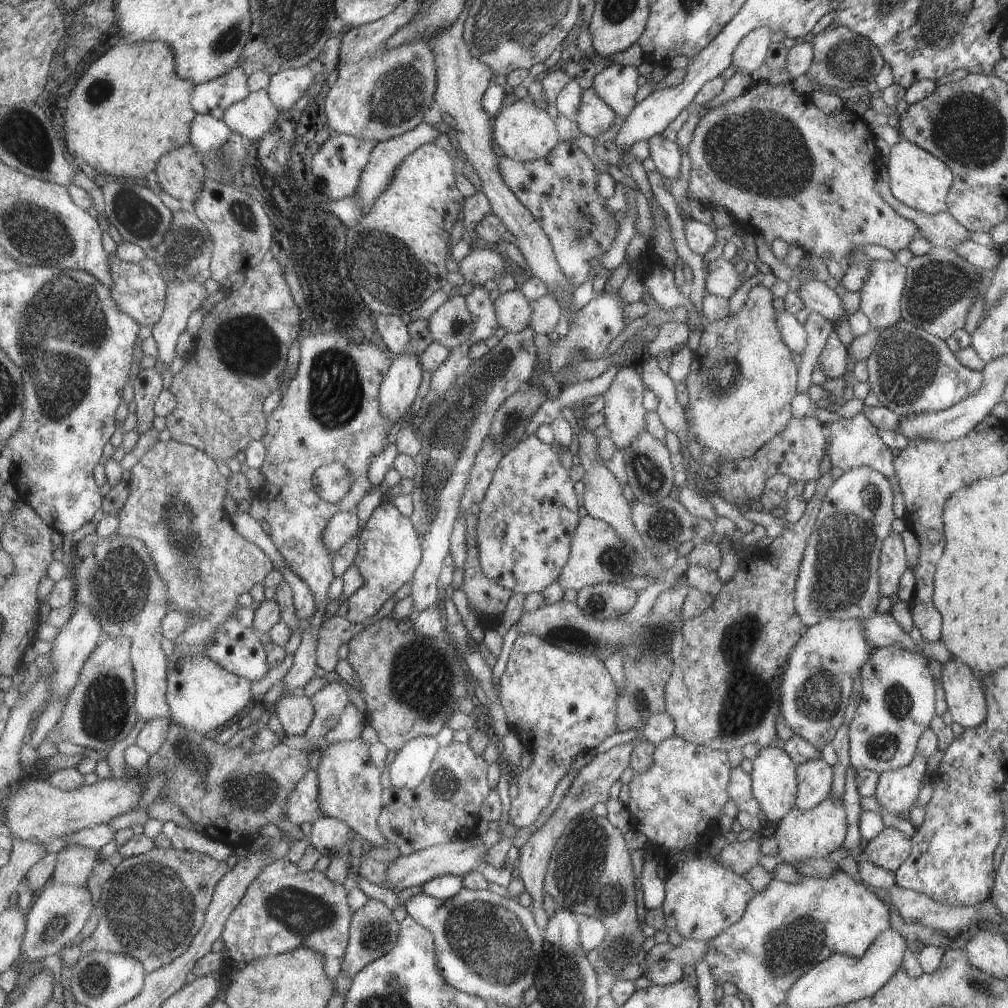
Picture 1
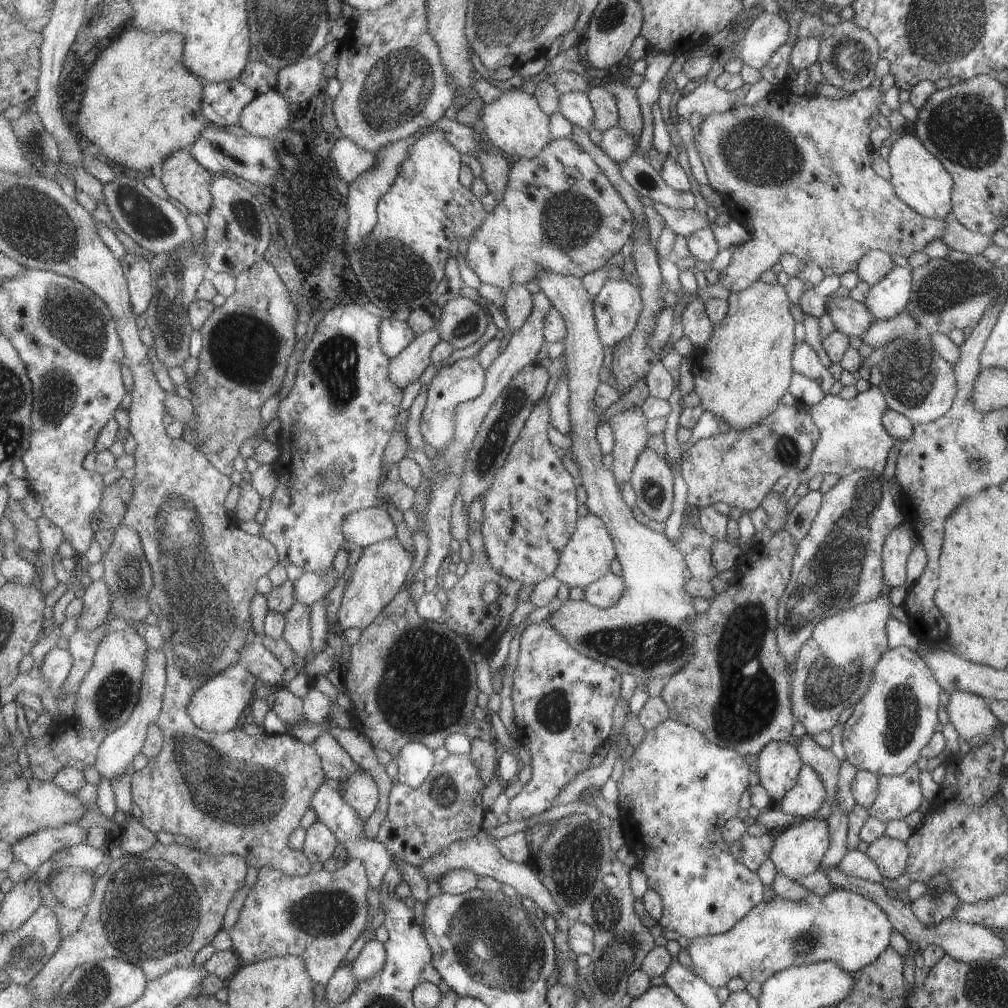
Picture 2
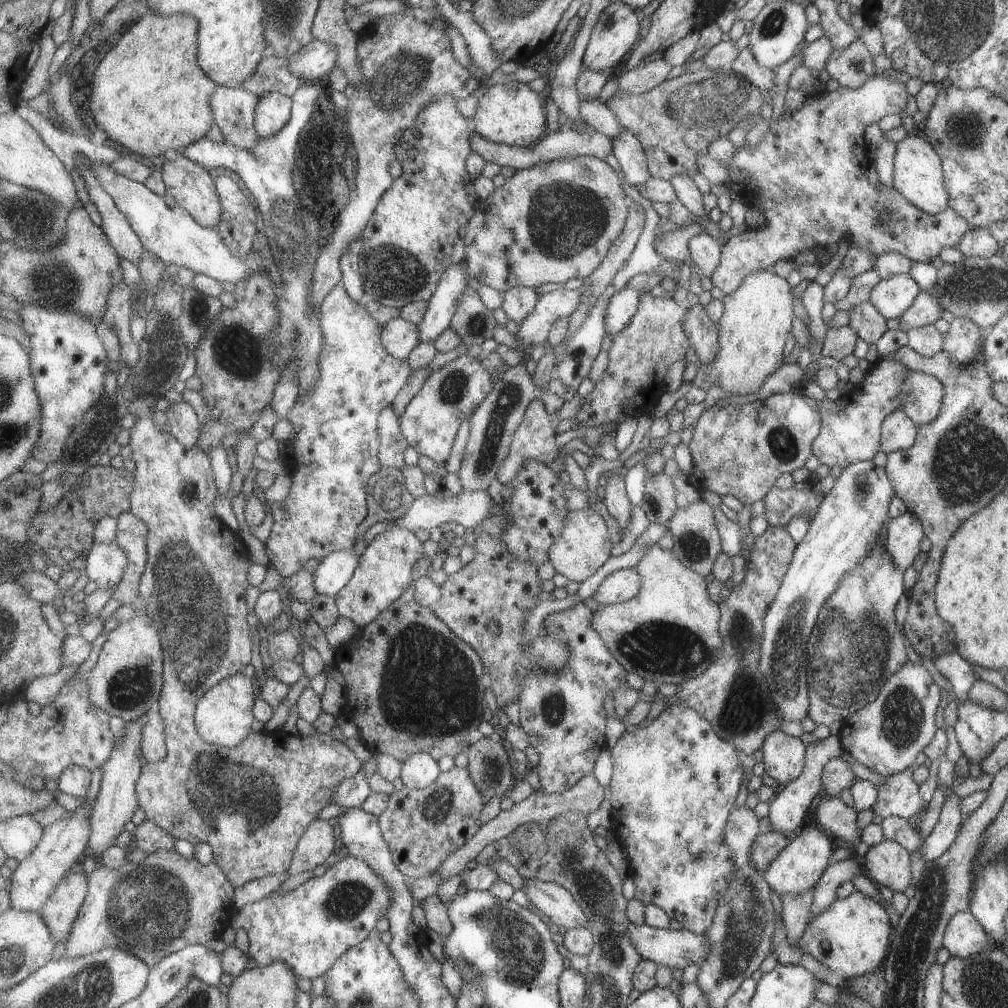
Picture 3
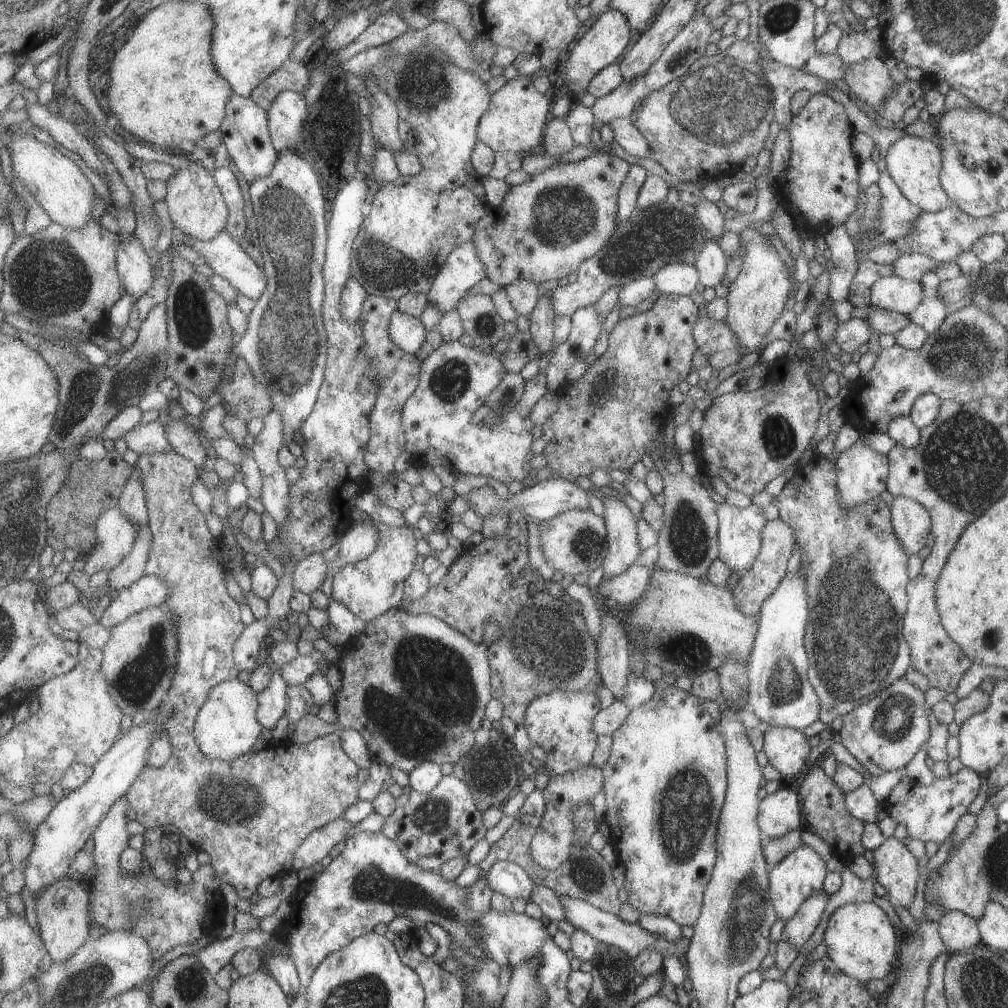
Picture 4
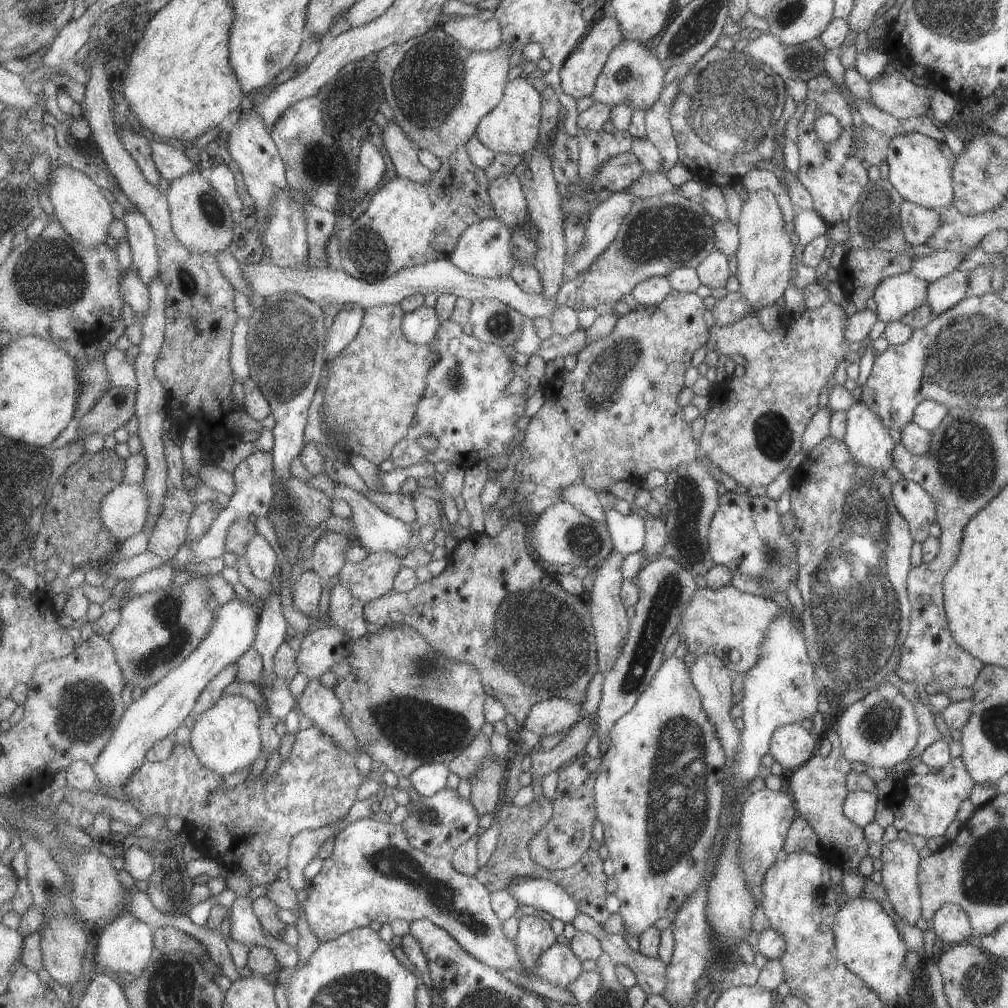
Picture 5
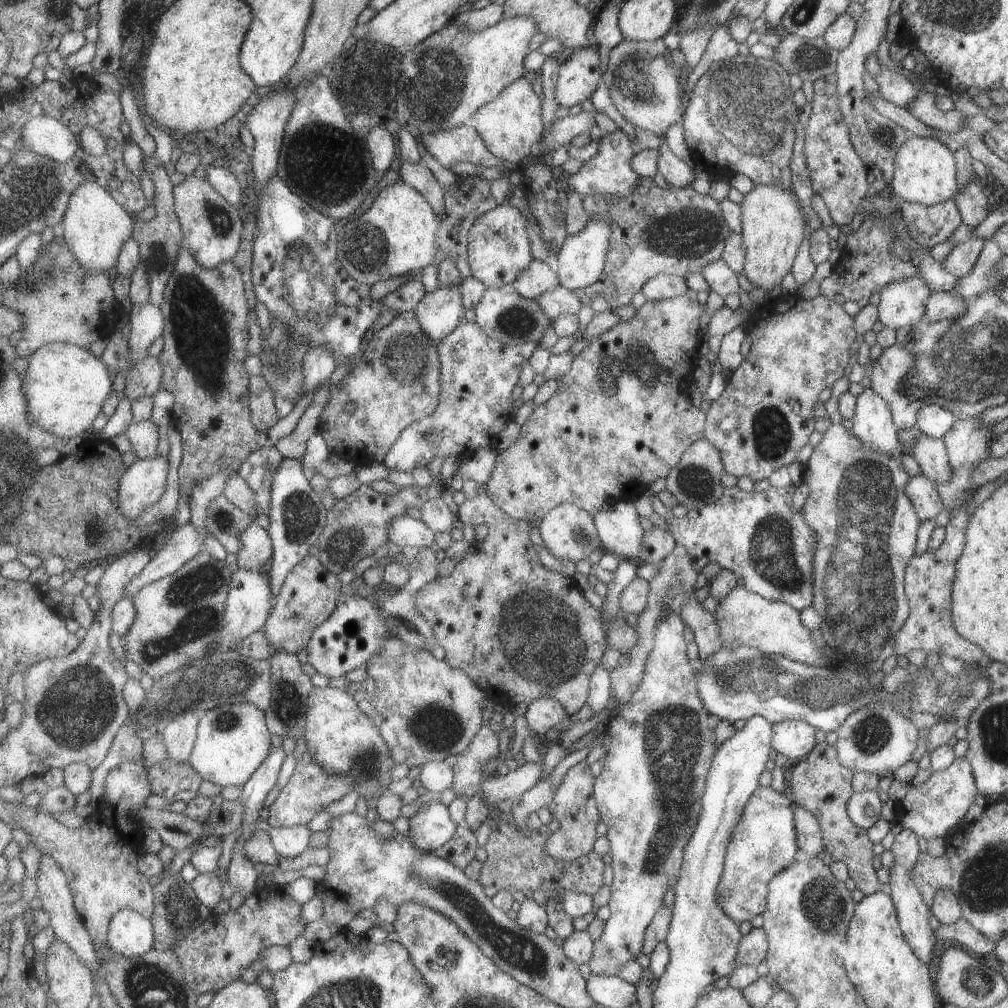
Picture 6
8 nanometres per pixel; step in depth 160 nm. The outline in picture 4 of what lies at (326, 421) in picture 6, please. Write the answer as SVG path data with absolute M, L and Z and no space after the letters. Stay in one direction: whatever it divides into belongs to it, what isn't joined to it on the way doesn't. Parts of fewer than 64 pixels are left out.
M369 295L358 318L363 327L368 355L374 360L374 365L380 368L378 375L378 402L370 416L370 431L372 437L368 446L367 460L371 470L388 473L395 468L395 460L406 450L406 432L403 430L403 412L407 400L415 394L420 383L422 365L417 362L417 356L399 348L390 335L392 316L398 310L398 300L375 295Z

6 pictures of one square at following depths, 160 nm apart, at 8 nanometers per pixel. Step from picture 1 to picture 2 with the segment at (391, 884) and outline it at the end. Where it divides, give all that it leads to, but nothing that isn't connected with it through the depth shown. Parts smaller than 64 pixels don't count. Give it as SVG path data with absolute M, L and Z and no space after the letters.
M484 829L469 840L460 840L447 845L439 854L429 857L419 866L422 875L429 881L437 881L438 877L455 869L467 869L478 874L480 877L493 877L499 882L511 885L517 890L517 894L530 904L536 904L545 913L555 916L561 911L551 891L542 883L538 873L527 863L516 863L503 856L499 850L498 842Z

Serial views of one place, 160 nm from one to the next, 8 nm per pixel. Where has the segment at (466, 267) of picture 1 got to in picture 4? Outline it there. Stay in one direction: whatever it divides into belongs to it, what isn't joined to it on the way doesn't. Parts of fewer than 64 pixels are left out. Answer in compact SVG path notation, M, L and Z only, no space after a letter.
M603 153L591 154L574 163L556 163L538 172L520 185L513 185L505 195L502 206L493 208L476 224L474 243L479 258L486 266L489 280L506 288L516 280L525 279L537 284L559 280L579 270L583 263L609 242L617 230L619 193L628 177L632 164Z

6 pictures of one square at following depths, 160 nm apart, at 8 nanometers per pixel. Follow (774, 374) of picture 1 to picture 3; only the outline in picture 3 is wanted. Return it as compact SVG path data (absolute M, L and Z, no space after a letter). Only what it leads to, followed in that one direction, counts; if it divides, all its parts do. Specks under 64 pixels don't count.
M762 269L761 271L757 271L752 273L751 275L747 275L745 279L743 279L739 286L729 294L726 294L722 298L722 303L724 304L724 311L721 315L721 318L718 320L718 352L715 355L713 361L707 364L700 364L698 367L697 375L693 379L693 385L695 387L700 388L704 392L711 388L711 386L719 386L721 390L725 391L727 395L732 393L733 395L745 395L751 393L757 393L758 388L765 381L767 382L768 376L771 376L775 370L778 368L783 368L783 358L787 356L787 350L785 350L785 344L787 344L787 340L789 340L789 336L793 336L793 332L795 332L795 328L793 328L793 320L795 320L795 300L793 300L793 296L791 296L791 287L795 284L789 284L787 281L787 276L784 278L783 276L778 276L773 274L771 269Z

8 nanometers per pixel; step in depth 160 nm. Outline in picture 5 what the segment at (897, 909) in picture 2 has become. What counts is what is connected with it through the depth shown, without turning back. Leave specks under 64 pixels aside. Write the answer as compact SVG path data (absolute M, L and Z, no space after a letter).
M953 903L942 904L935 911L931 924L936 937L949 945L964 942L968 936L974 934L967 912Z

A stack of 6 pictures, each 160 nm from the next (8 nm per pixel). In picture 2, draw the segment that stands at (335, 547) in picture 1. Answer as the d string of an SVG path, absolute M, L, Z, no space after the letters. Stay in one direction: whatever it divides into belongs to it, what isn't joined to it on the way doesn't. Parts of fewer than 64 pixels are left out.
M381 505L349 513L342 529L347 541L362 548L395 537L393 517Z

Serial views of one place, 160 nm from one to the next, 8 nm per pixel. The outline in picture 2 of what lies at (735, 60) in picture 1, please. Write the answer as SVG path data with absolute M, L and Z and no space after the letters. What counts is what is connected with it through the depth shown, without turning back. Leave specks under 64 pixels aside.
M761 12L747 27L735 56L742 60L742 64L759 70L773 50L785 42L789 25L779 15Z

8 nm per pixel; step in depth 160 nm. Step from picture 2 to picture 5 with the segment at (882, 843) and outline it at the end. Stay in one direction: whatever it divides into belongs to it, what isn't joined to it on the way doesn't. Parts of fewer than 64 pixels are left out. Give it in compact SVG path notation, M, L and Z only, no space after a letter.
M903 836L880 846L878 858L881 861L881 884L886 889L892 906L893 916L899 917L908 925L914 925L921 915L921 891L918 888L918 864L920 856L910 842L903 842Z

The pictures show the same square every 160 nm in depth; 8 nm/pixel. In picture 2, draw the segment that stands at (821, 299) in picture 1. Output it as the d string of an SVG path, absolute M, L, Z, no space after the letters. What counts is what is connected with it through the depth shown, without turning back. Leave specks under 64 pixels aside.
M827 296L824 302L824 312L831 317L831 322L837 331L847 336L859 336L869 329L875 320L868 308L849 297Z

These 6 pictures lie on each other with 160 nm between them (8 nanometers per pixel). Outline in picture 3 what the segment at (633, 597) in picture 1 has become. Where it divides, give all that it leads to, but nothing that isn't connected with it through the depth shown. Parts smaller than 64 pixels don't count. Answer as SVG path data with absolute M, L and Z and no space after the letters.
M633 567L624 568L603 578L592 597L602 605L622 603L633 598L641 585L641 573Z

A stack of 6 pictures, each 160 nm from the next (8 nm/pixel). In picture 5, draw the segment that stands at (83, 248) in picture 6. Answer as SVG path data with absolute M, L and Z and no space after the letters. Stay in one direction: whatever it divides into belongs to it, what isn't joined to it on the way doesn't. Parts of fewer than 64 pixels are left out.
M69 165L58 166L50 176L49 197L54 216L79 242L93 248L104 243L113 222L113 208L102 188L82 170Z

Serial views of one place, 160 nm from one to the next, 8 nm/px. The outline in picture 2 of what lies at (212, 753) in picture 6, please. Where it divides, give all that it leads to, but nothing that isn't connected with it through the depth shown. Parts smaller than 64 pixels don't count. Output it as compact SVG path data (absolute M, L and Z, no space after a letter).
M232 664L195 691L188 706L189 716L204 731L226 733L237 729L243 724L243 717L254 700L255 688L259 684L259 678L243 664Z

